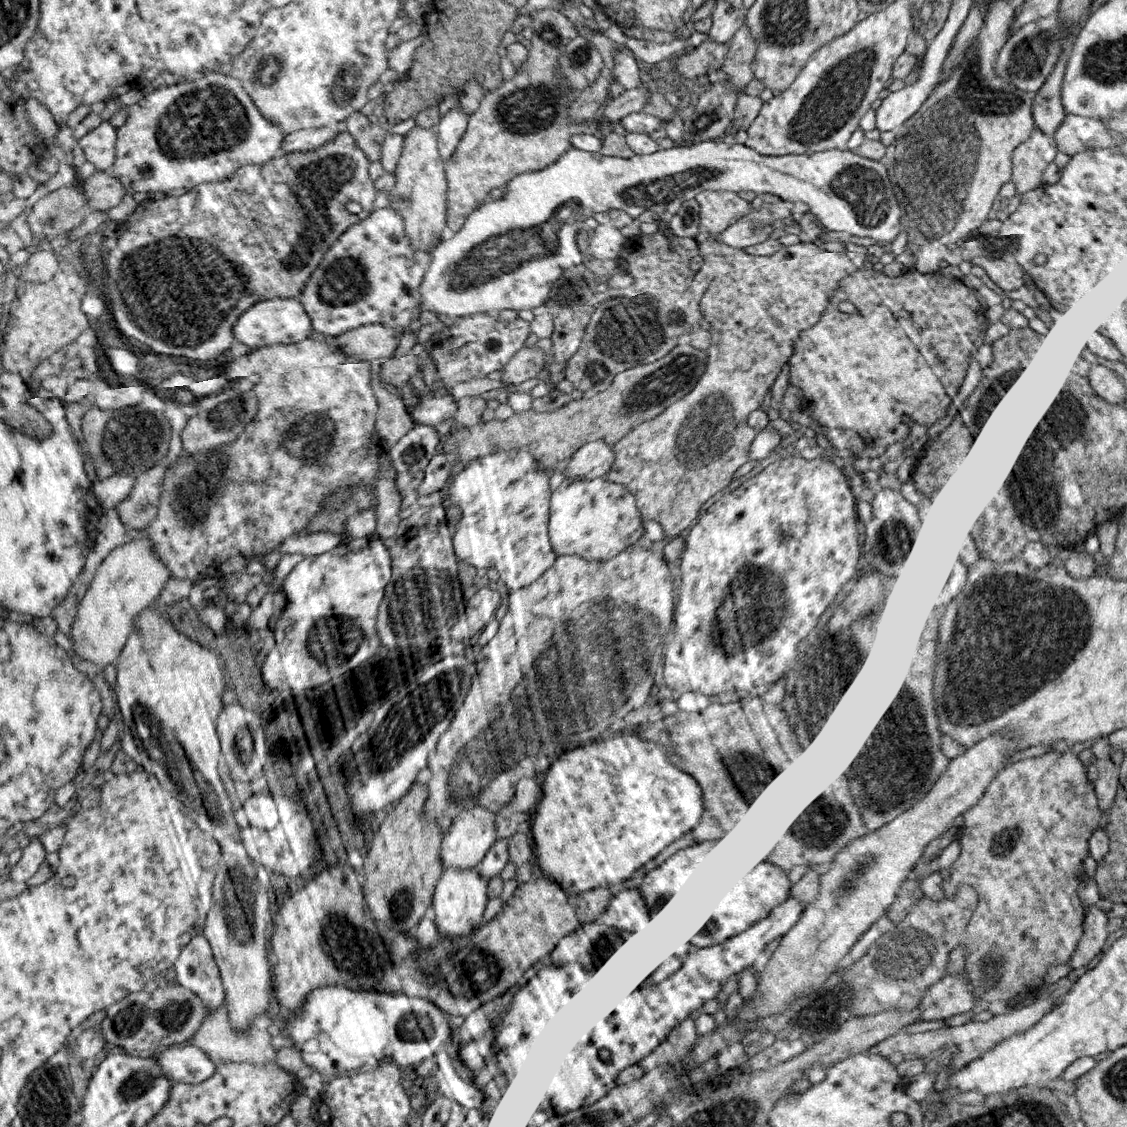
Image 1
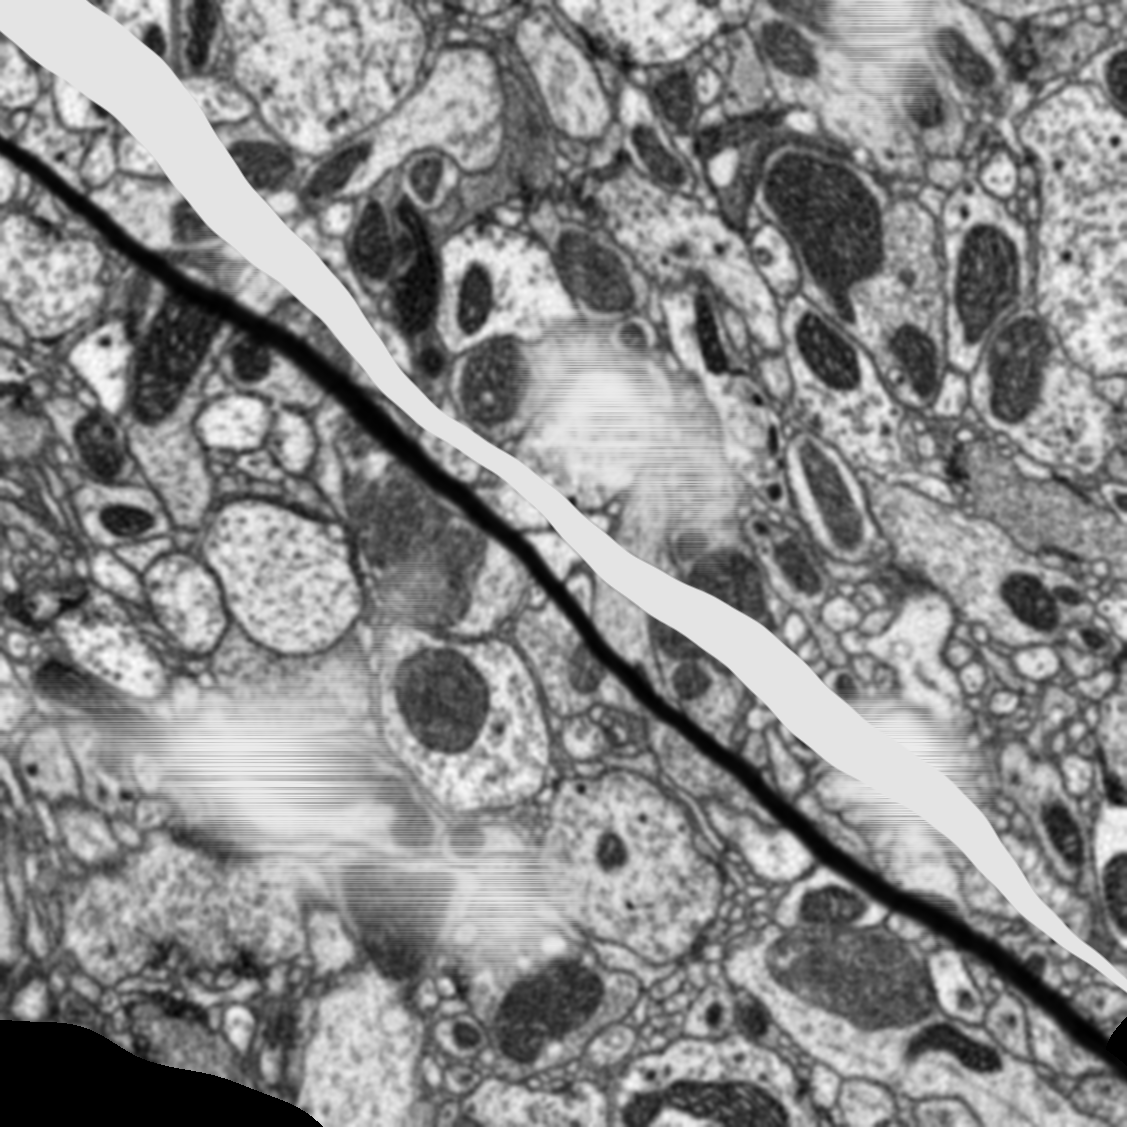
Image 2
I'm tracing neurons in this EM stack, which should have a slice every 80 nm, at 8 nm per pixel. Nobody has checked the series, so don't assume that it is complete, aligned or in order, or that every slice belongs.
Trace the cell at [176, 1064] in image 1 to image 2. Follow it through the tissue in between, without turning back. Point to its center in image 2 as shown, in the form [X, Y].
[97, 167]

